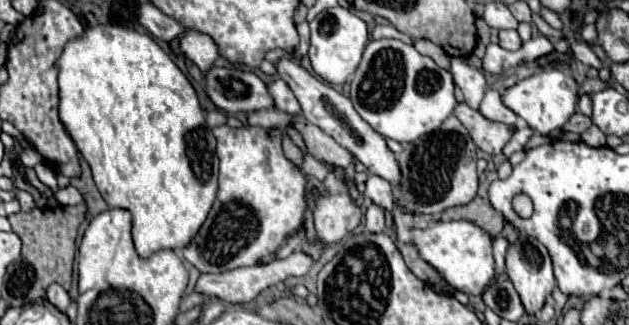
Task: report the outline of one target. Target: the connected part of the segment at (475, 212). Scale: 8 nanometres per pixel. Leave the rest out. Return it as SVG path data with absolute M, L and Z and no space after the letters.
M484 171L480 175L480 187L478 187L476 197L468 205L460 205L460 217L474 221L478 227L486 229L490 233L490 237L500 233L504 227L504 217L500 217L500 213L496 213L496 209L492 209L492 205L488 201L488 185L496 177L498 177L496 171Z

